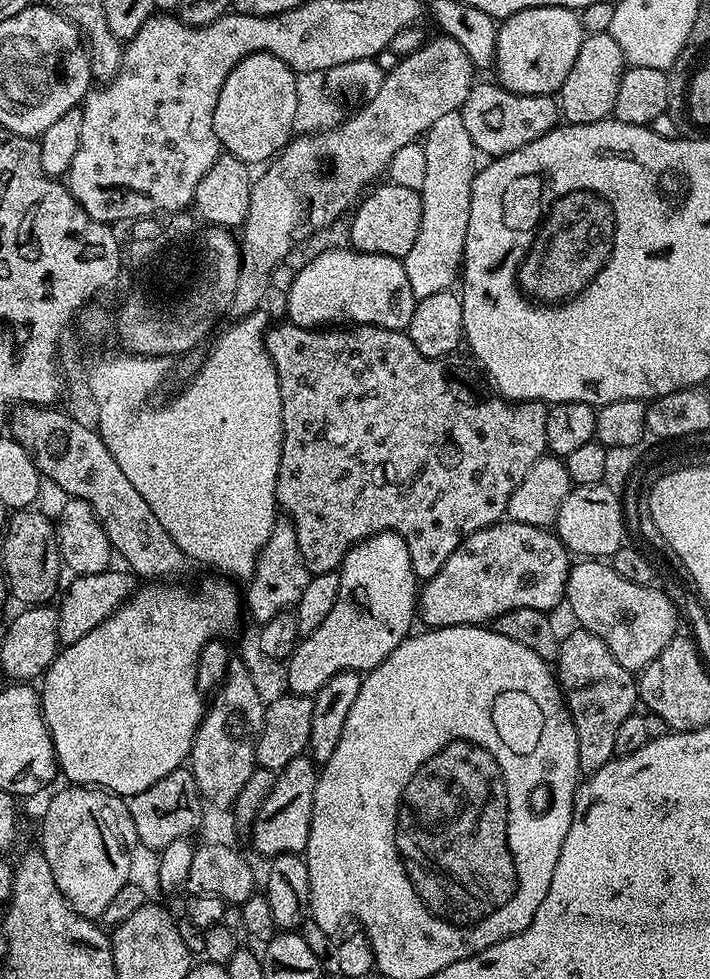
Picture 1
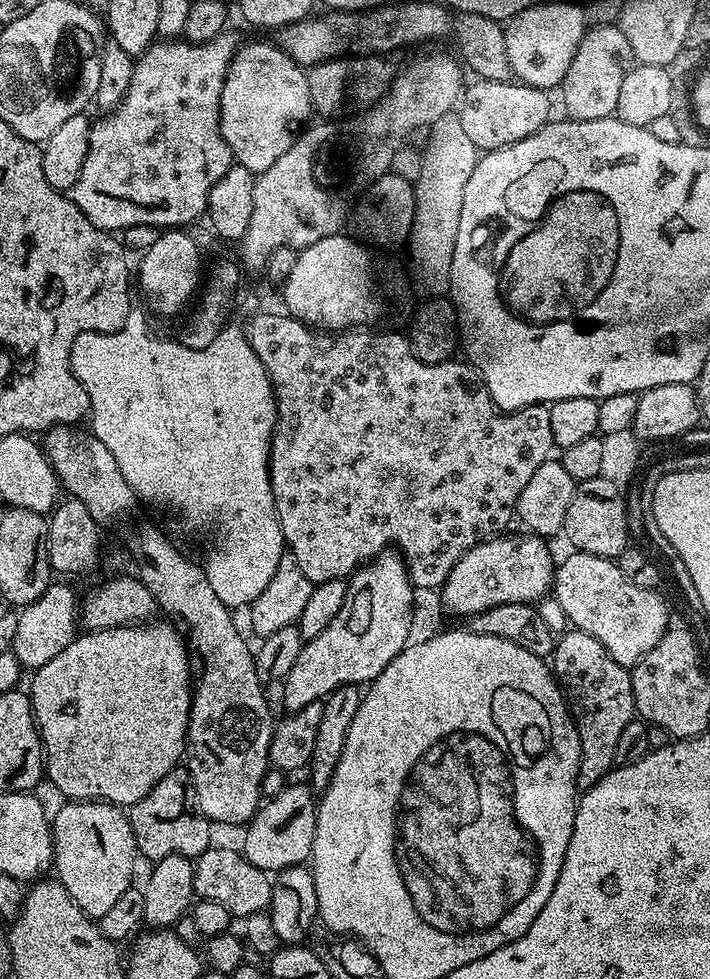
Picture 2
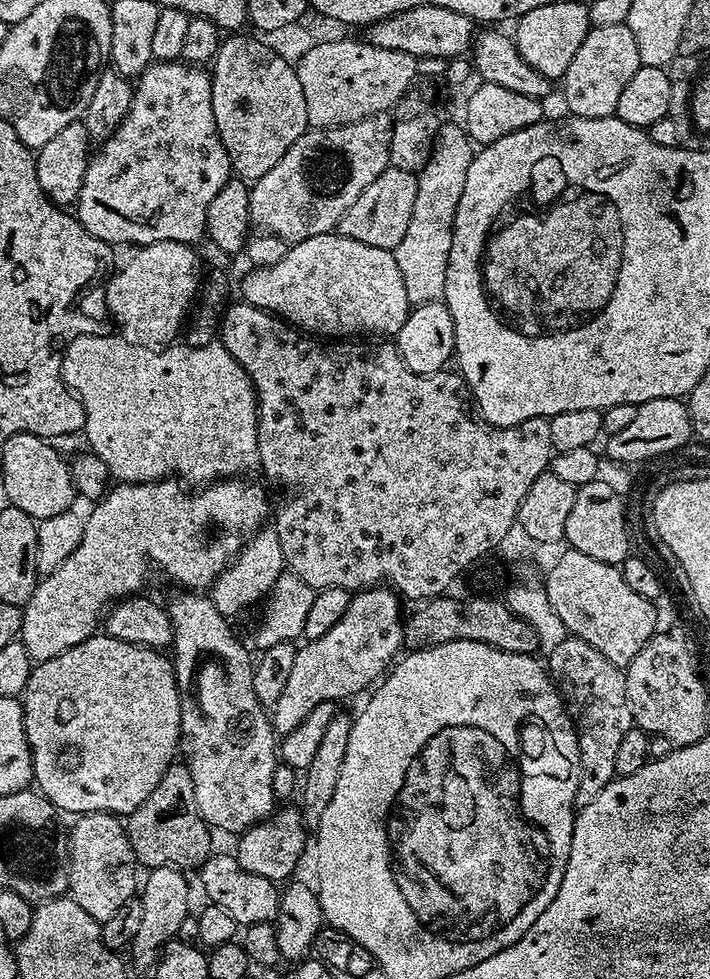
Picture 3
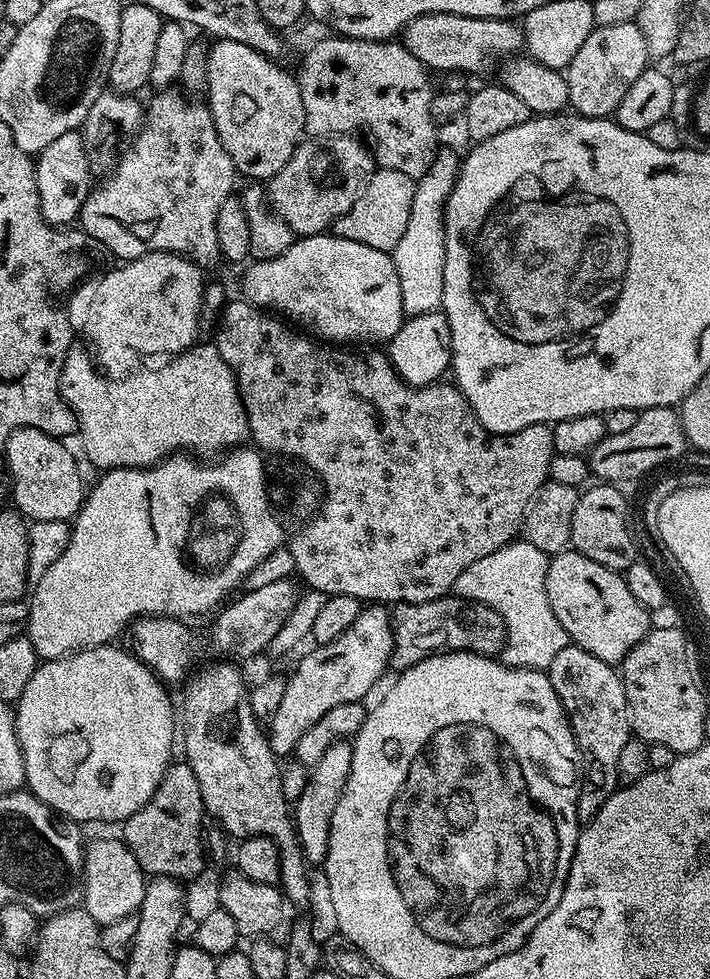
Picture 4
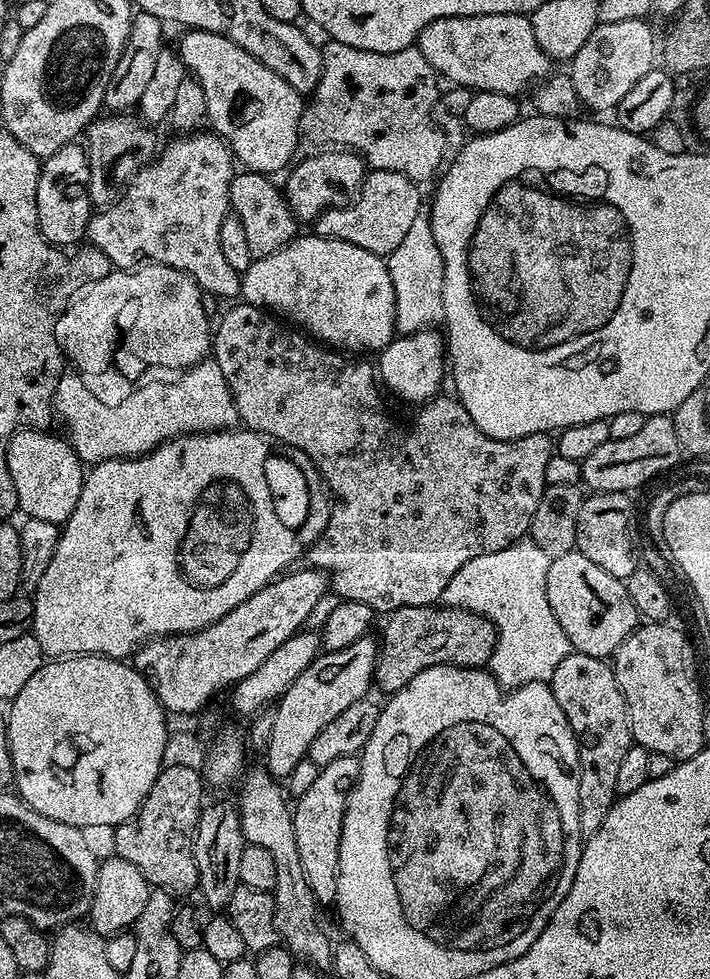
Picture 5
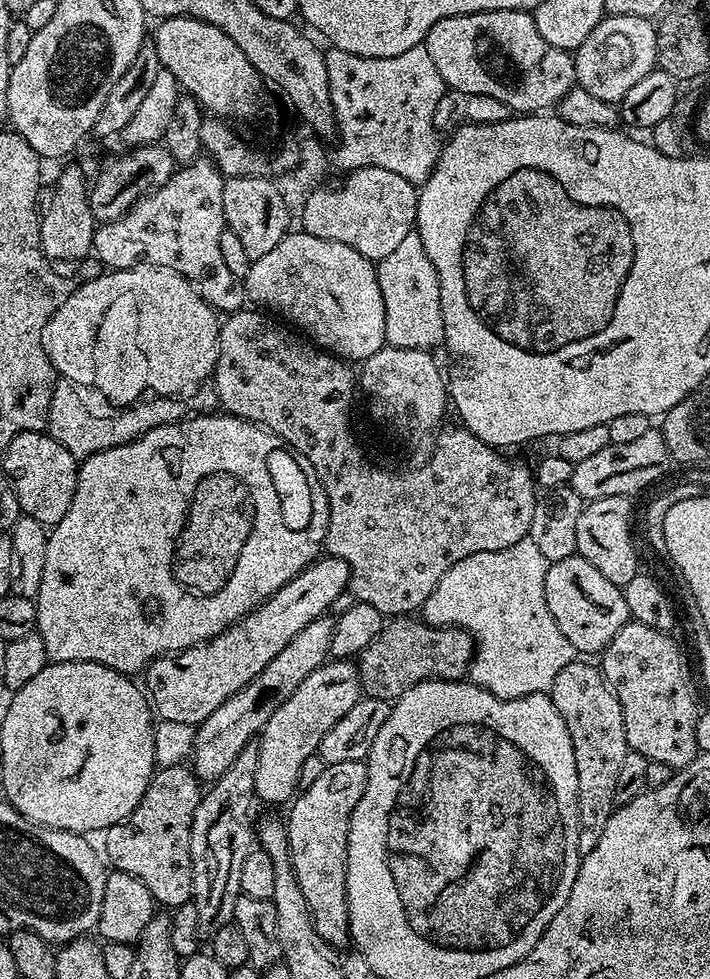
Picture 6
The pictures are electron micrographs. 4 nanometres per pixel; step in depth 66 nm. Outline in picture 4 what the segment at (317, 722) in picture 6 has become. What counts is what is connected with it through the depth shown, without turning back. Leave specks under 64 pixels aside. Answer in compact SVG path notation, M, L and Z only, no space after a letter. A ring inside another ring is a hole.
M384 606L361 607L357 621L342 638L330 644L313 647L309 656L300 660L300 665L286 680L286 694L282 694L282 706L278 706L270 721L268 744L277 757L288 758L295 753L298 740L324 714L330 714L334 706L346 702L363 701L364 695L380 680L384 671L389 671L394 646L392 633L393 617Z

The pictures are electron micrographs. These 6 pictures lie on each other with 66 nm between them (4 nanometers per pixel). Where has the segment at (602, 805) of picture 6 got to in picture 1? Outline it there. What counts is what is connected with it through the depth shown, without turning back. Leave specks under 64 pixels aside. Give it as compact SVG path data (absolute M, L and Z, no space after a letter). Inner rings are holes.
M581 627L576 628L570 638L560 642L554 675L578 734L578 766L585 777L590 777L614 759L614 738L622 727L622 721L637 711L637 677L622 666L614 654L610 654L610 646L606 646L602 638Z

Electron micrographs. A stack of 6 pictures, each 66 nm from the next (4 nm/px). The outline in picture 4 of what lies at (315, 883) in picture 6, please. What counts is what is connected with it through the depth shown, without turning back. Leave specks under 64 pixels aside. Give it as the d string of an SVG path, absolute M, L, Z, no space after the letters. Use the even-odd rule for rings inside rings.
M339 740L330 746L330 750L322 756L308 774L308 785L302 794L294 800L294 819L296 822L296 838L304 852L304 859L309 865L323 865L330 842L330 822L334 814L334 806L338 806L338 798L342 798L342 790L350 778L352 765L352 746L348 740Z

